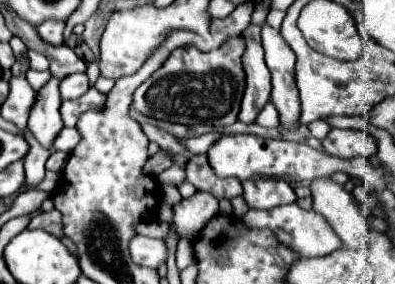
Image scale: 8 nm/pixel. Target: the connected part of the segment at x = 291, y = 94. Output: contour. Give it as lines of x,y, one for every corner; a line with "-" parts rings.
264,23
260,35
266,53
266,65
272,73
272,103
280,113
280,123
292,129
298,125
300,115
300,99
294,77
296,55
292,53
284,37
280,37
280,29

